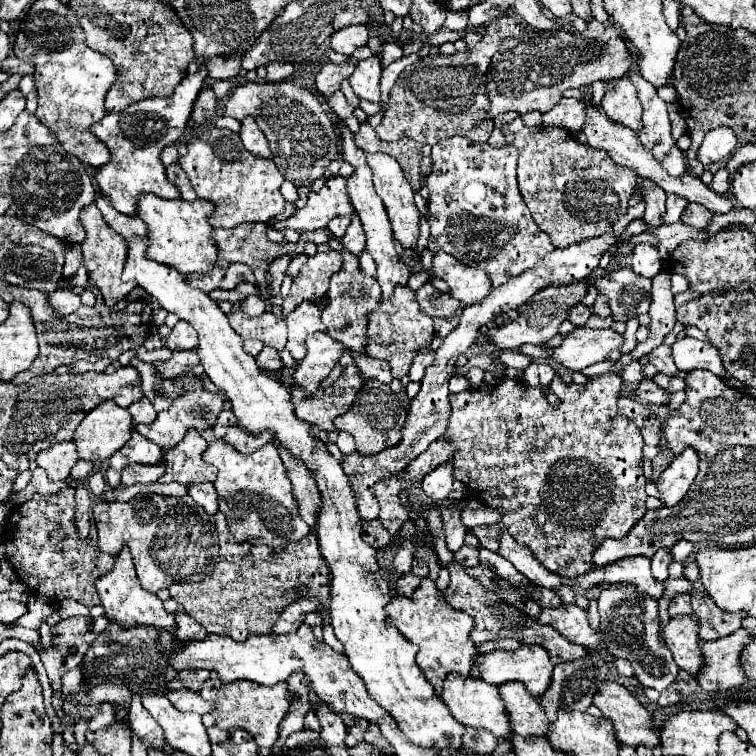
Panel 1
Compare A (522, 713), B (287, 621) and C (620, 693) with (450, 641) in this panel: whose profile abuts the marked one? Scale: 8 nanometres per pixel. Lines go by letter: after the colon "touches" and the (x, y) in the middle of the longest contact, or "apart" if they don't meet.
A: apart
B: apart
C: apart

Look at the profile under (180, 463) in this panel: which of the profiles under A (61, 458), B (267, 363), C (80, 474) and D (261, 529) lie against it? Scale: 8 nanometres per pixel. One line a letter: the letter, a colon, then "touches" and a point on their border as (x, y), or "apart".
A: apart
B: apart
C: apart
D: touches (209, 463)

